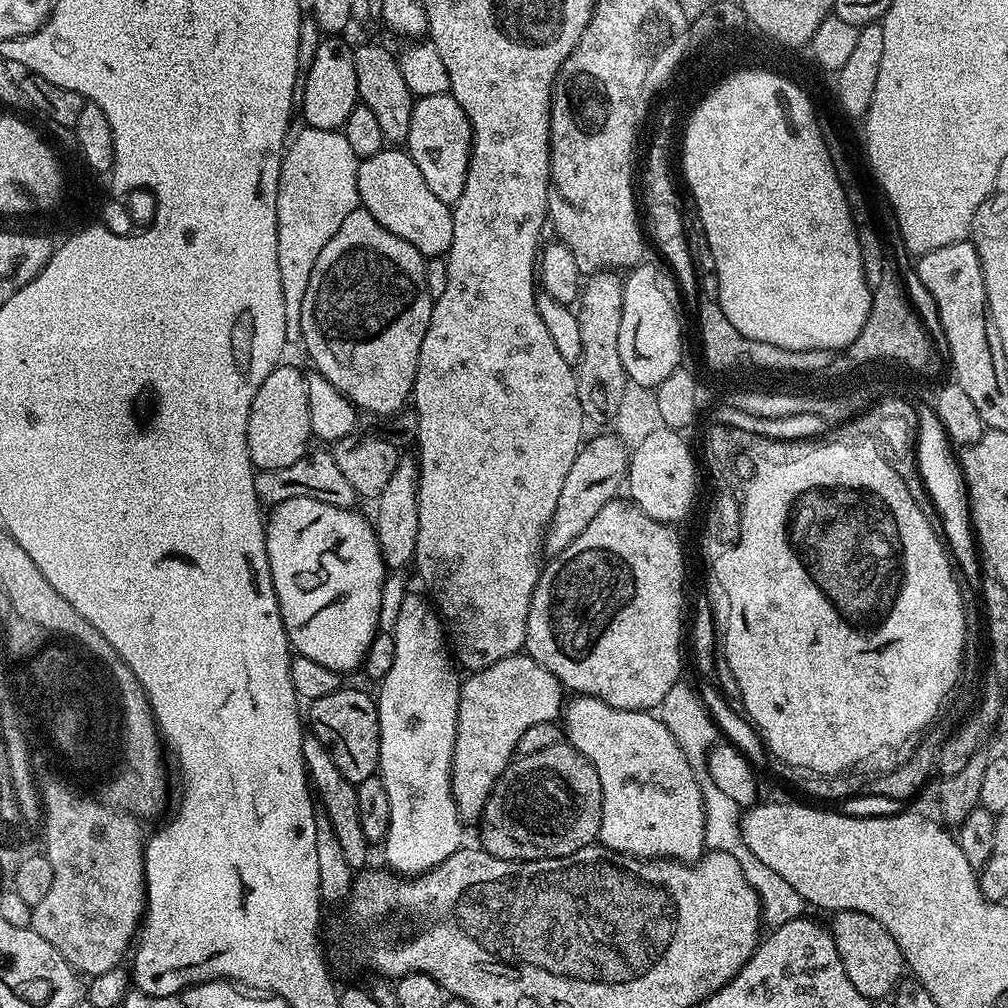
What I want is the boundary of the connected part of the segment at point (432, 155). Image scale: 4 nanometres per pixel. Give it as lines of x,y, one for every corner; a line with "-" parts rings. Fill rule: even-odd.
451,94
419,97
410,114
410,134
406,151
414,166
422,170
426,186
446,205
453,205
466,186
468,160
472,157
472,124

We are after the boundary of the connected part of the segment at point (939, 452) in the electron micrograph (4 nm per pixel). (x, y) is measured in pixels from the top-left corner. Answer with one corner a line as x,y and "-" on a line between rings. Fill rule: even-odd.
924,404
924,407
920,406
917,409
917,441
914,447
924,488
930,494
943,522
942,536
951,559
966,584
968,582
979,585
982,580
982,565
979,561
975,533
972,530
967,484
964,481
963,469
959,465
959,459
953,452
955,449
931,405

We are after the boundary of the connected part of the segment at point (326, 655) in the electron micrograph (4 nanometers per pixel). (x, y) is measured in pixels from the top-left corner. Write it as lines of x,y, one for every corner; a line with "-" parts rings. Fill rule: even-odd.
290,498
286,502
275,505
267,513
264,526
264,537
266,538
266,554
270,562
270,574
274,582
274,594
278,598
278,606
282,614
284,629
288,635
291,651
298,656
311,658
314,662
327,666
329,670
341,674
352,672
363,665
364,659
368,657
370,646
374,642
376,633
380,626
380,608
384,604
384,581
386,579
386,567
383,554
380,553
378,538
373,528
373,521
364,517
356,508
339,508
330,506
330,502
322,502
314,498

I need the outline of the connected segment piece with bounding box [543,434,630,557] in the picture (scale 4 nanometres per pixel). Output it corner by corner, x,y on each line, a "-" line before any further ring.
615,434
609,436
596,436
592,441
581,447
574,458
574,466
570,466
570,474
566,474
566,482
562,482
562,494
558,494
558,506
554,506
554,518
548,524
548,531
544,534
543,551
549,557
556,556
586,526
590,526
592,519
611,500
617,499
616,492
625,487
628,474
628,461
630,459
630,448

